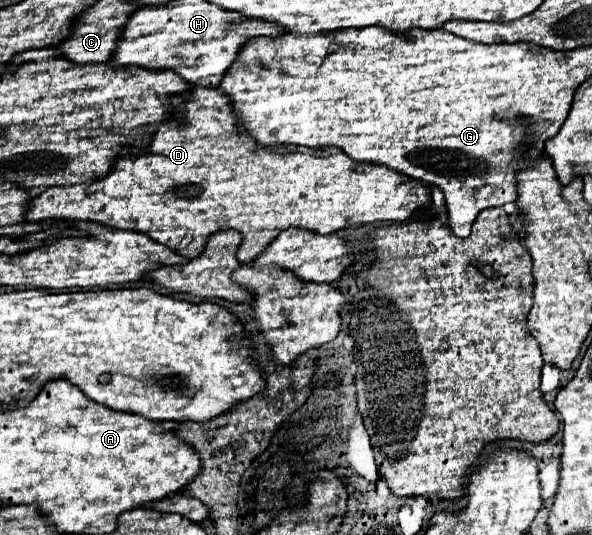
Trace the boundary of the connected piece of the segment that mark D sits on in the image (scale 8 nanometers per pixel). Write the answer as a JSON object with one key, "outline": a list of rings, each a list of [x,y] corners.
{"outline":[[[190,88],[186,94],[174,94],[170,96],[172,100],[172,114],[166,122],[162,122],[154,134],[154,138],[150,140],[150,146],[146,148],[122,148],[122,152],[134,152],[134,154],[120,154],[118,160],[112,164],[110,172],[90,184],[80,184],[80,186],[52,186],[46,188],[46,192],[42,192],[40,196],[32,198],[26,204],[24,210],[24,218],[28,222],[38,222],[38,220],[48,220],[48,218],[62,218],[62,220],[92,220],[92,222],[100,222],[106,224],[110,228],[120,228],[120,230],[134,230],[134,232],[142,232],[148,238],[152,238],[154,242],[160,244],[168,244],[168,248],[184,258],[192,258],[198,256],[202,252],[202,246],[206,242],[206,238],[218,230],[238,230],[242,234],[242,244],[238,246],[236,252],[236,260],[238,262],[250,262],[258,256],[258,252],[262,252],[270,240],[274,240],[278,236],[278,232],[288,230],[288,228],[306,228],[312,232],[322,232],[322,234],[332,234],[340,228],[348,228],[348,226],[362,226],[362,224],[370,224],[370,222],[382,222],[382,220],[392,220],[392,222],[404,222],[412,216],[412,212],[420,206],[424,206],[430,200],[430,190],[424,182],[414,180],[410,176],[404,176],[400,172],[394,172],[390,168],[384,166],[372,166],[372,164],[364,164],[364,162],[354,162],[352,158],[348,158],[342,150],[326,146],[326,148],[306,148],[306,146],[260,146],[256,144],[250,136],[244,136],[238,132],[236,128],[236,120],[232,116],[232,108],[230,108],[230,98],[224,96],[224,92],[216,92],[216,88]]]}

